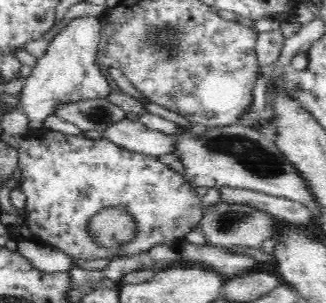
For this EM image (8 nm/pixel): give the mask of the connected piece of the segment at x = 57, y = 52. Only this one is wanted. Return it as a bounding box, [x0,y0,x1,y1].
[17,16,110,128]

